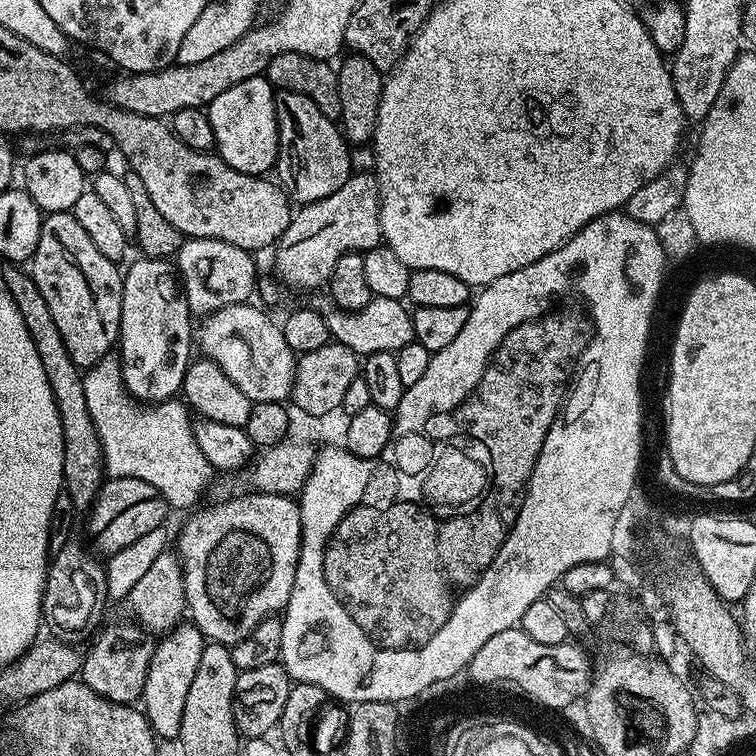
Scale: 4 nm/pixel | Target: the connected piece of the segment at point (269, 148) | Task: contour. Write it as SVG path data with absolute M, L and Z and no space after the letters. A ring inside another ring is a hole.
M267 75L246 78L238 86L218 94L206 109L210 126L214 126L215 151L234 170L242 170L247 176L264 176L276 167L278 158L278 118L276 117L276 93Z

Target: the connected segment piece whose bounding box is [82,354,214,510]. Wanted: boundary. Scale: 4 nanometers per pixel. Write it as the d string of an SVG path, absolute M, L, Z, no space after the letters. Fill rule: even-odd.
M112 354L87 369L83 378L82 390L86 390L87 410L103 448L105 473L110 478L138 478L139 481L149 482L150 486L154 486L164 496L171 509L184 510L192 507L211 484L214 469L203 457L202 450L195 441L192 414L188 406L178 398L152 405L136 404L124 385L119 359Z

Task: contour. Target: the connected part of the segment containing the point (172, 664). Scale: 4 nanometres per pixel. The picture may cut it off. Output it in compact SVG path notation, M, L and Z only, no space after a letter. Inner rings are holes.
M181 622L171 632L159 637L154 654L150 658L150 670L146 678L142 711L153 732L161 741L175 741L182 730L182 710L186 710L186 694L198 674L198 661L202 659L206 638L191 622Z

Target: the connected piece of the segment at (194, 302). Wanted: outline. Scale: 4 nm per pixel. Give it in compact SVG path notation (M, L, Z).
M214 238L185 239L174 257L174 267L188 300L188 309L197 317L203 318L217 312L219 308L246 304L253 299L258 288L256 280L256 259L253 253L244 248L230 246Z

